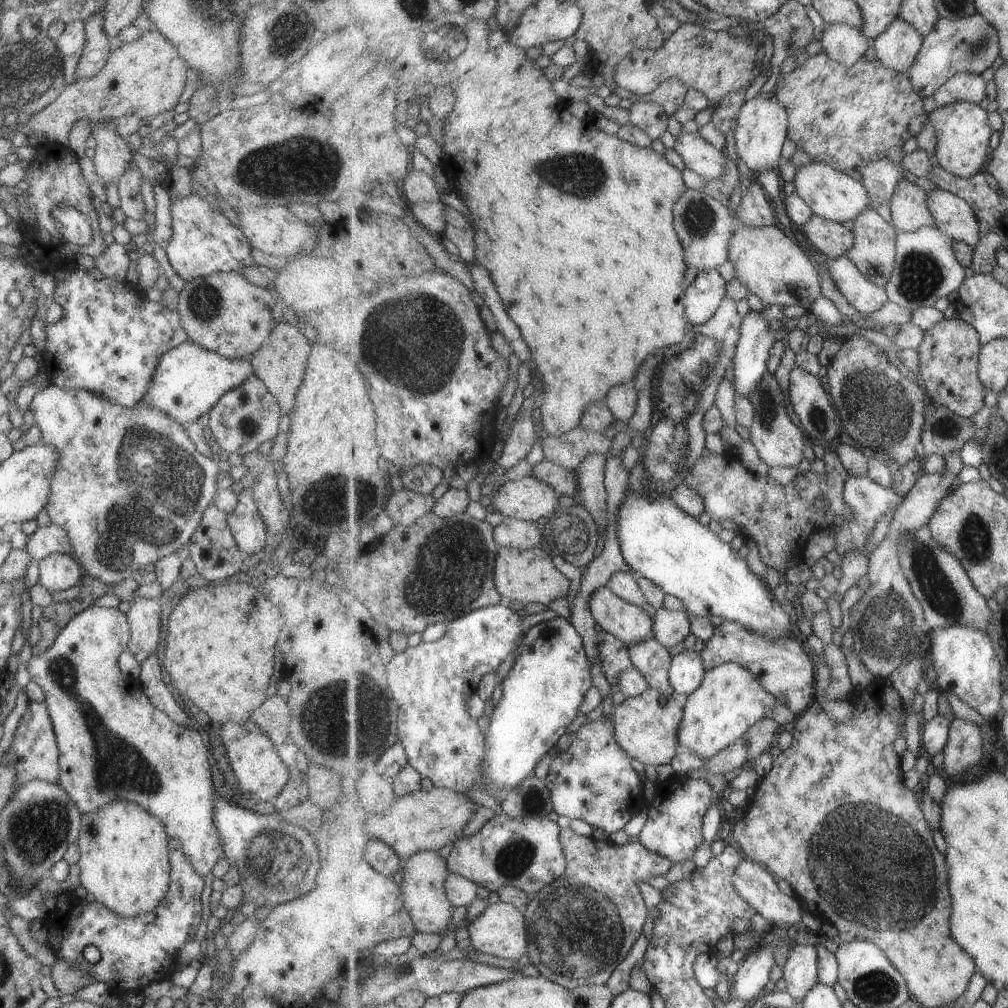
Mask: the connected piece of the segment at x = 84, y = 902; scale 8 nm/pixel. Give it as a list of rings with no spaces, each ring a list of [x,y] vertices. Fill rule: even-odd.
[[[169,838],[169,857],[171,864],[170,886],[168,892],[164,894],[164,900],[160,902],[154,910],[146,914],[136,914],[134,918],[124,918],[120,914],[114,914],[112,910],[102,906],[96,900],[80,898],[72,891],[63,891],[58,894],[56,910],[60,909],[62,914],[58,916],[58,922],[50,922],[48,927],[48,940],[46,945],[52,948],[57,958],[62,958],[64,962],[70,962],[72,966],[78,966],[84,970],[94,987],[108,989],[116,996],[123,996],[127,992],[142,993],[151,982],[160,982],[170,979],[174,973],[176,960],[180,950],[186,946],[188,940],[195,938],[196,929],[202,922],[202,893],[205,888],[205,882],[192,868],[192,862],[186,858],[180,842]],[[86,946],[96,946],[100,951],[100,960],[96,963],[90,963],[84,958],[84,948]]]

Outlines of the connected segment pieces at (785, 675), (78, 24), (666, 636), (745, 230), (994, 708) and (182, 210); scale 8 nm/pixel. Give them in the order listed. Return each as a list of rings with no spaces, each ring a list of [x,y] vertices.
[[[725,620],[716,626],[716,634],[712,640],[706,642],[701,652],[707,670],[711,671],[723,664],[740,663],[740,666],[752,670],[763,682],[764,688],[775,697],[782,698],[797,716],[803,714],[817,700],[816,681],[817,668],[812,654],[806,650],[804,640],[794,637],[781,637],[780,640],[764,638],[764,634],[756,634],[748,630],[742,622]]]
[[[75,20],[66,23],[63,33],[55,40],[56,48],[62,57],[62,70],[66,84],[71,85],[76,82],[76,69],[86,44],[86,30],[84,21]]]
[[[664,607],[655,614],[655,637],[668,648],[682,644],[693,633],[690,611],[668,610]]]
[[[742,224],[730,242],[729,260],[736,269],[735,278],[740,278],[750,288],[751,294],[759,296],[765,305],[802,306],[810,312],[812,304],[823,295],[823,277],[818,266],[812,262],[812,258],[804,252],[794,236],[780,225],[754,227]]]
[[[956,622],[944,628],[931,628],[930,638],[935,670],[938,671],[936,686],[951,694],[982,714],[987,721],[998,722],[1004,714],[1002,698],[1002,663],[996,652],[988,630],[984,626],[972,626],[966,622]]]
[[[192,192],[186,198],[174,198],[171,202],[173,235],[167,245],[167,262],[186,282],[198,277],[207,277],[215,272],[235,272],[240,268],[254,266],[252,246],[241,228],[233,225],[224,212],[212,208],[206,200]]]

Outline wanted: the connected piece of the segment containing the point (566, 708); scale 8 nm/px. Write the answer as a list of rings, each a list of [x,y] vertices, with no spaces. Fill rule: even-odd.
[[[558,617],[534,625],[521,642],[514,665],[503,682],[503,696],[494,716],[485,721],[488,744],[488,756],[484,760],[486,792],[500,794],[504,799],[508,792],[516,790],[524,780],[536,774],[538,764],[550,755],[552,748],[580,716],[584,700],[593,686],[592,662],[575,623],[570,618]]]

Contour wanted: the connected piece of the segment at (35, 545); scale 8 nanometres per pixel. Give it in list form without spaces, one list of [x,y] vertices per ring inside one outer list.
[[[54,523],[48,525],[38,527],[29,536],[27,550],[31,558],[39,561],[52,553],[72,554],[72,545],[66,530]]]

